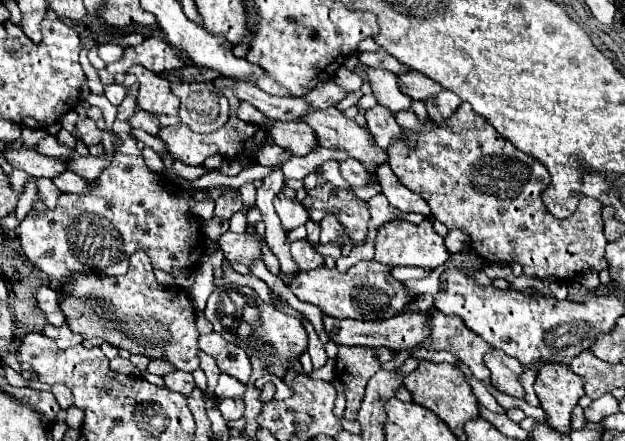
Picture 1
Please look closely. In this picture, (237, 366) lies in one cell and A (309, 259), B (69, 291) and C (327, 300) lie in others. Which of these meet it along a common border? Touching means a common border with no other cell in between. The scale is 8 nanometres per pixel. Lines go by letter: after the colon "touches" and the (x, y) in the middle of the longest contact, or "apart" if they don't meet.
A: apart
B: touches (197, 343)
C: apart

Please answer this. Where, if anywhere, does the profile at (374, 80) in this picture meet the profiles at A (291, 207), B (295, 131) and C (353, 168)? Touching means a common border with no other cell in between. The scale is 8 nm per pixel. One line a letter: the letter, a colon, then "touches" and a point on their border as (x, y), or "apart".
A: apart
B: apart
C: apart

